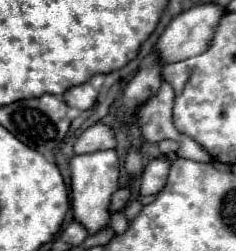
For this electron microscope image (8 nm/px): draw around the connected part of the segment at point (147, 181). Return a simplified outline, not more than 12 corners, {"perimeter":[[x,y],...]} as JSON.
{"perimeter":[[166,155],[152,159],[142,173],[140,195],[156,195],[170,171]]}

